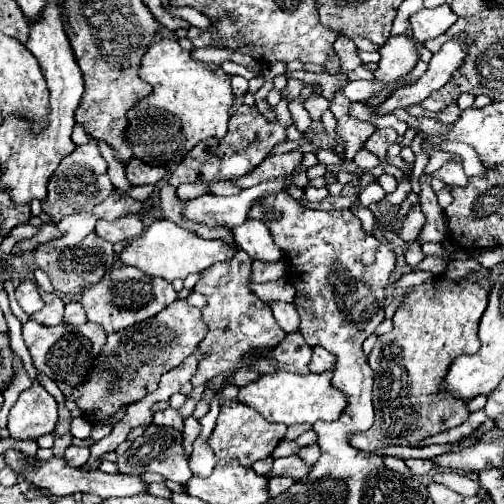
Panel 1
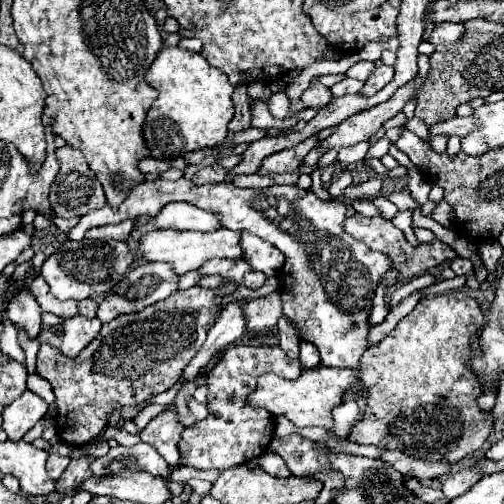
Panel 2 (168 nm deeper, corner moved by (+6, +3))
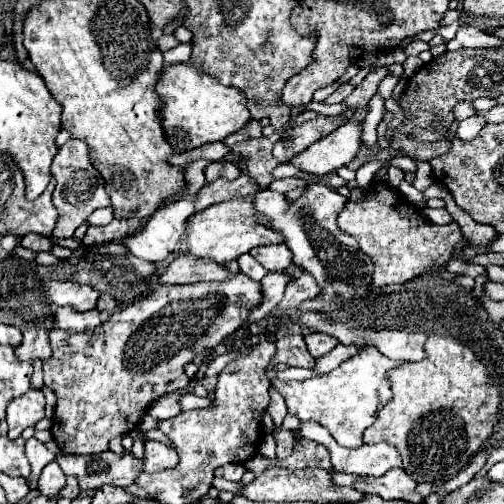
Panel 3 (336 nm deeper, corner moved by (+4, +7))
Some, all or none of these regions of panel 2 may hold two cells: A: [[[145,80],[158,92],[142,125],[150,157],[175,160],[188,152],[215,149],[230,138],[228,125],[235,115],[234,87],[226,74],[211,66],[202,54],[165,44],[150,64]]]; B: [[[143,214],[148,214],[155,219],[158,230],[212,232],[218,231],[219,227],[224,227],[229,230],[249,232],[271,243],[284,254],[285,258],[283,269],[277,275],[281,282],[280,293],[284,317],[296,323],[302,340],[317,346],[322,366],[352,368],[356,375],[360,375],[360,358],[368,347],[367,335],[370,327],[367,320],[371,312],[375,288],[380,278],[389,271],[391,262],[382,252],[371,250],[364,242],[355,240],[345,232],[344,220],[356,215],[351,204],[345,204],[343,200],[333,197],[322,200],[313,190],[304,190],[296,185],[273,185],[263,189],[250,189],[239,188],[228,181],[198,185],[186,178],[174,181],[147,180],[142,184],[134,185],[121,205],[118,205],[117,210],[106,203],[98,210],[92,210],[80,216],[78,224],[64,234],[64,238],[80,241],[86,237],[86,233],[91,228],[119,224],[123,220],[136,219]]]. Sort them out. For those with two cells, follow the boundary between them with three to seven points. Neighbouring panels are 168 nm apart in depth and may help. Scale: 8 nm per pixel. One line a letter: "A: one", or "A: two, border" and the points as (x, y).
A: one
B: two, border (152, 217), (167, 203), (171, 201), (184, 201), (213, 212), (219, 218), (222, 226)

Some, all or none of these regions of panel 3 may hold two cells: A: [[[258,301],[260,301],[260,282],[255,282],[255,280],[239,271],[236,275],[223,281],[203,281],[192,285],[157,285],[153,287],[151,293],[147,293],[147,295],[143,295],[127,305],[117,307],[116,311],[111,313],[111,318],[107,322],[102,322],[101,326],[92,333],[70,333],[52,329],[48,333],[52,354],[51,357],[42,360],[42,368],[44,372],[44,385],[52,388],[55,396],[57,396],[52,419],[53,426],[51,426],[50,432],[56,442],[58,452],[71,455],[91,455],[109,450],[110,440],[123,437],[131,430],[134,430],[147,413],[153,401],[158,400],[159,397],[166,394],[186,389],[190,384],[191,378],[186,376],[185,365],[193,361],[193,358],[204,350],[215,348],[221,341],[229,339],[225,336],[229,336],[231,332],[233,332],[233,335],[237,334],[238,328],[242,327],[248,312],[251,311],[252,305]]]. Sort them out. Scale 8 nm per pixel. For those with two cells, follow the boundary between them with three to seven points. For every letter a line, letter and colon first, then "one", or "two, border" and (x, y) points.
A: one

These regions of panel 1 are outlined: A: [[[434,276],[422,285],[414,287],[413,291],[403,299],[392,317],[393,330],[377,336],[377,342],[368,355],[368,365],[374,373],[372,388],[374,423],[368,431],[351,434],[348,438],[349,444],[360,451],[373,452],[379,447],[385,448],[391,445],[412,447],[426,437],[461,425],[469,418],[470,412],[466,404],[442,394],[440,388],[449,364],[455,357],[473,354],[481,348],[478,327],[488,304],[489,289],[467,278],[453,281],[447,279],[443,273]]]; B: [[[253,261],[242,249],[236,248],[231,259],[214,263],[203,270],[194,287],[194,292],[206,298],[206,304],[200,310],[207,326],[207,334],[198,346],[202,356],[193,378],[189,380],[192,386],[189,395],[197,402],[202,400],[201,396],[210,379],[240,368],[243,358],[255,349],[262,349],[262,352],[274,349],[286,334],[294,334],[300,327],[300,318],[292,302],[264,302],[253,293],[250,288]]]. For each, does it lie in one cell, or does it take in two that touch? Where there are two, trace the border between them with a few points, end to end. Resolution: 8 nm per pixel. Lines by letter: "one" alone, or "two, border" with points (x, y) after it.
A: one
B: two, border (268, 302), (267, 305), (272, 310), (275, 321), (285, 334)

